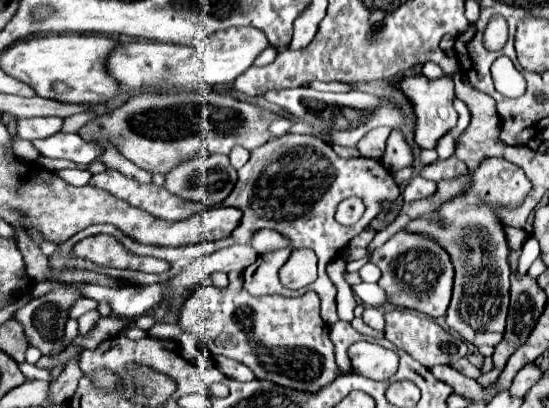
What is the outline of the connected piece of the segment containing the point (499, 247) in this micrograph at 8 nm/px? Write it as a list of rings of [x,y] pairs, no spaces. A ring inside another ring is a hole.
[[[496,156],[482,158],[476,170],[466,170],[462,176],[470,178],[468,186],[446,204],[440,204],[438,218],[410,220],[404,232],[430,236],[430,240],[438,240],[450,254],[454,264],[454,290],[446,324],[474,346],[496,346],[504,336],[512,274],[508,264],[512,250],[498,208],[516,208],[522,204],[524,196],[530,192],[530,180],[526,180],[522,168]]]

